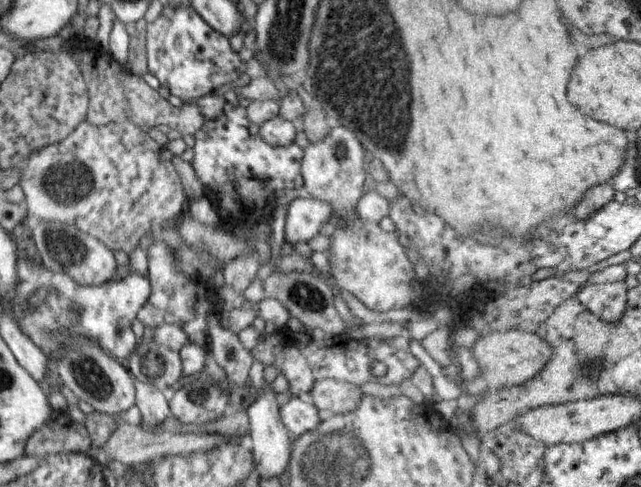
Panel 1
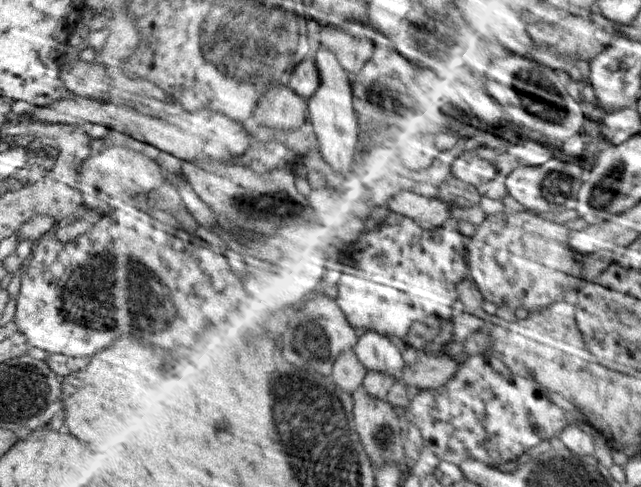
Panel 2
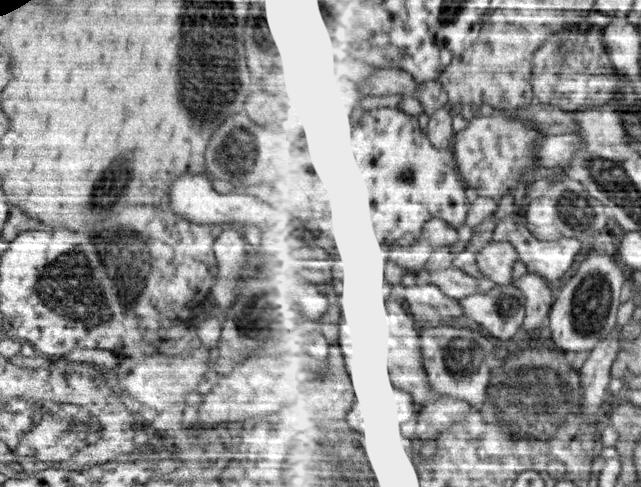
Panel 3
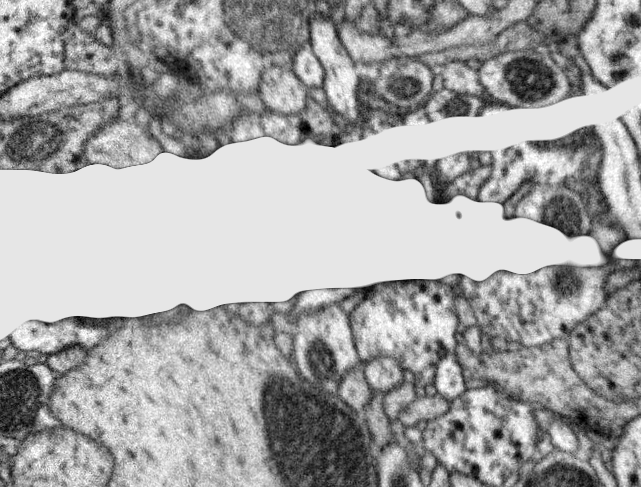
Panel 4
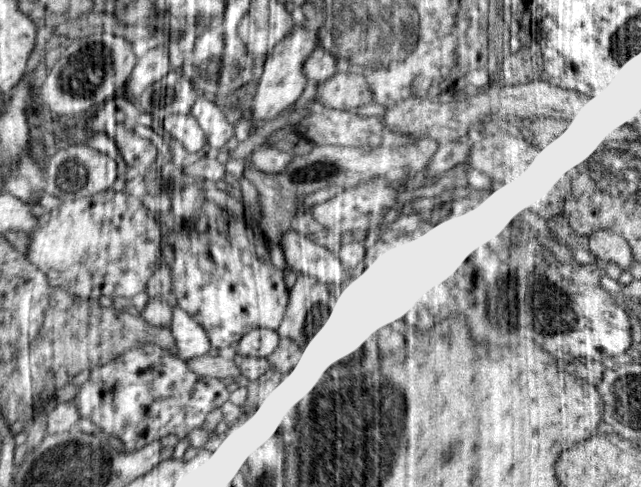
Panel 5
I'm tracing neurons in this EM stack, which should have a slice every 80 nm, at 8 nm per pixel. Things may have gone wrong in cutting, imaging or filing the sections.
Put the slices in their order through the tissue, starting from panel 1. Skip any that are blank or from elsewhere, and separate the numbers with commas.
1, 4, 5, 2, 3

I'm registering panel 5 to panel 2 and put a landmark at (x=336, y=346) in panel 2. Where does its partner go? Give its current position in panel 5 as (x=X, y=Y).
(x=299, y=337)

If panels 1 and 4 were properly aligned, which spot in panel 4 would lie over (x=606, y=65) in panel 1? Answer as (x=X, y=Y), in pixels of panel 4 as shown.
(x=75, y=481)

